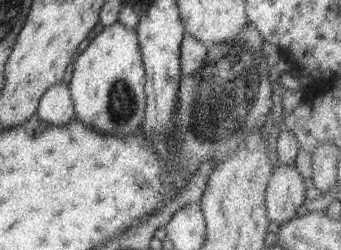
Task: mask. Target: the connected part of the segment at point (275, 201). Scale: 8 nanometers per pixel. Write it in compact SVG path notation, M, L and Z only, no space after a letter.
M278 162L265 188L265 207L270 222L282 224L296 217L305 201L304 178L295 163Z

